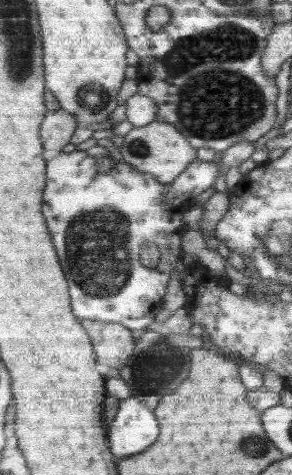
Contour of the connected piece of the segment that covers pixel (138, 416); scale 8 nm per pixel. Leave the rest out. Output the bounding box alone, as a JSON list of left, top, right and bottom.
[109,397,159,458]

